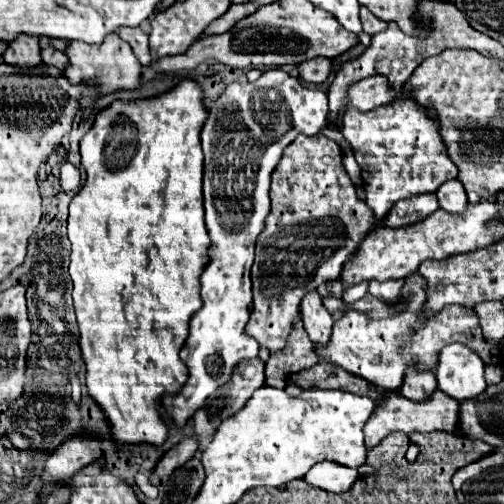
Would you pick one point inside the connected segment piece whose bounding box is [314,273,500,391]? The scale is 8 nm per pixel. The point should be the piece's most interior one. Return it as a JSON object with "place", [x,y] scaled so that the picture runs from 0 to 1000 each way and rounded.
{"place":[752,696]}

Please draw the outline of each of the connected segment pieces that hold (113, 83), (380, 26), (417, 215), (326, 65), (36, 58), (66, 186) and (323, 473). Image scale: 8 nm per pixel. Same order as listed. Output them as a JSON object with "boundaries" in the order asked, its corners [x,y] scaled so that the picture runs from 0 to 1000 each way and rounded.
{"boundaries":[[[[214,65],[206,85],[198,85],[198,89],[175,89],[163,81],[135,81],[135,93],[127,105],[135,109],[135,121],[139,121],[127,149],[147,165],[159,165],[159,161],[190,165],[198,173],[202,188],[218,185],[226,177],[270,177],[270,173],[278,173],[282,129],[266,113],[262,93],[246,77],[238,77],[234,65]]],[[[714,14],[714,42],[718,42],[718,62],[730,65],[730,69],[746,69],[746,65],[758,65],[766,58],[766,42],[754,42],[746,38],[730,18]]],[[[825,387],[825,391],[810,391],[798,395],[782,407],[782,415],[774,415],[770,431],[762,431],[758,446],[774,450],[774,454],[790,454],[802,446],[817,446],[837,438],[841,431],[849,431],[853,423],[861,423],[869,415],[865,403],[865,387]]],[[[619,113],[619,117],[591,129],[595,157],[603,157],[611,165],[647,161],[651,145],[655,145],[655,117],[647,117],[647,113]]],[[[32,73],[32,81],[16,85],[16,97],[8,101],[8,125],[40,129],[40,133],[67,133],[79,129],[79,93],[75,73]]],[[[127,323],[119,335],[119,367],[127,379],[151,379],[159,367],[159,339],[147,327]]],[[[639,915],[635,923],[623,923],[603,950],[623,966],[679,978],[690,974],[698,966],[698,954],[710,950],[710,935],[690,931],[683,923],[667,923],[659,915]]]]}

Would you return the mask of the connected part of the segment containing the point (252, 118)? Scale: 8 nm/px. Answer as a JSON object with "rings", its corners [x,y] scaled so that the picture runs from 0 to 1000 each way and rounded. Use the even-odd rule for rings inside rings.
{"rings":[[[548,137],[520,145],[504,165],[468,161],[456,165],[433,200],[417,212],[417,232],[401,256],[401,296],[405,296],[405,415],[409,415],[409,454],[421,478],[413,490],[413,526],[397,546],[397,585],[401,585],[401,613],[389,617],[377,633],[377,665],[369,685],[357,692],[357,712],[373,724],[373,756],[361,772],[341,784],[329,780],[321,788],[321,808],[345,831],[349,847],[361,855],[373,831],[405,804],[405,796],[460,748],[460,732],[484,712],[512,708],[516,685],[496,681],[484,665],[484,649],[496,633],[496,605],[500,605],[500,558],[496,558],[496,530],[504,518],[504,482],[512,462],[524,454],[524,438],[532,435],[536,419],[536,343],[556,319],[556,308],[567,288],[575,288],[595,264],[607,272],[635,268],[635,260],[651,252],[651,192],[635,177],[619,177],[595,165],[595,157]],[[528,260],[552,260],[552,276],[540,276]]]}

